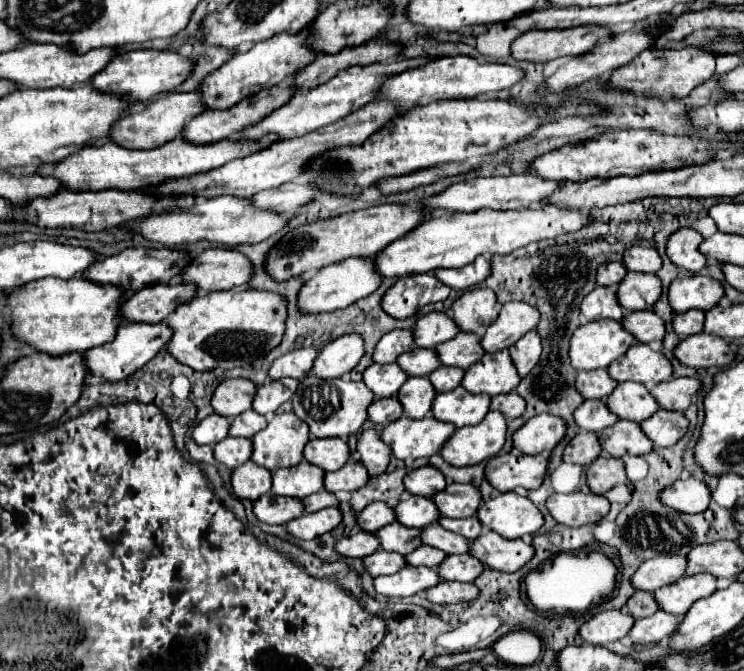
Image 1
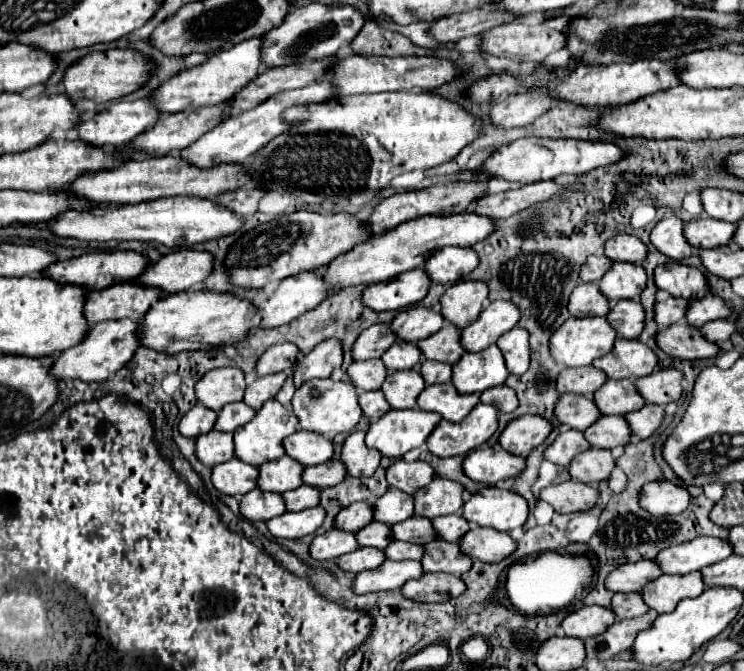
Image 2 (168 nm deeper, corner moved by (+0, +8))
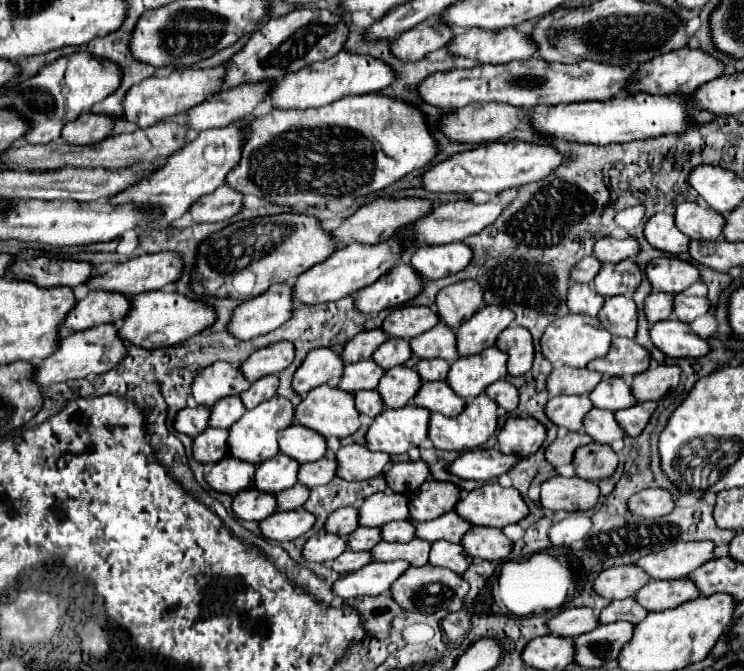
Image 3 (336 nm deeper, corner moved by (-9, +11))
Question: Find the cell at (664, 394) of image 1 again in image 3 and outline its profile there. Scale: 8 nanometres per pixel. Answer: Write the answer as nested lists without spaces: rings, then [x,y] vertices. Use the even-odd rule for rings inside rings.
[[[678,366],[648,368],[646,372],[640,372],[632,378],[632,384],[630,384],[632,396],[636,396],[638,402],[646,402],[646,400],[658,402],[678,386],[680,372],[682,370]]]

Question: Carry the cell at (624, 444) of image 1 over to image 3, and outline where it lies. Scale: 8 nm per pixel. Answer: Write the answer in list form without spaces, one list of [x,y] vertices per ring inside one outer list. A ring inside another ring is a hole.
[[[592,408],[586,416],[584,416],[584,426],[582,430],[600,444],[608,444],[612,440],[624,438],[624,432],[620,430],[620,426],[614,420],[612,412],[604,412],[604,410],[596,410]]]

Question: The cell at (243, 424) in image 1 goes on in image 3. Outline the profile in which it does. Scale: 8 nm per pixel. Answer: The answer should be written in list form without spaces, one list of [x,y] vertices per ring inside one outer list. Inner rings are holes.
[[[238,396],[220,398],[216,404],[210,406],[208,426],[228,430],[242,416],[242,412],[246,412],[246,408],[244,408],[244,404],[242,404],[242,400]]]

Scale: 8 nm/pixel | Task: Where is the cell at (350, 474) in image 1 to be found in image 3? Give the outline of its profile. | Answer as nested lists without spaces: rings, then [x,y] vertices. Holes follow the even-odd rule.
[[[328,458],[308,462],[298,470],[298,482],[304,484],[306,488],[328,484],[328,480],[332,480],[334,476],[336,476],[336,460],[328,460]]]

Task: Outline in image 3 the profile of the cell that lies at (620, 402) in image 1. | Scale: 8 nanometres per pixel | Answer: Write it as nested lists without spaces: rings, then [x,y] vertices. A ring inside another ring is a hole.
[[[604,378],[588,394],[588,398],[592,400],[594,408],[604,408],[604,410],[616,412],[616,410],[624,410],[624,408],[636,404],[636,400],[630,394],[632,394],[632,390],[624,378]]]

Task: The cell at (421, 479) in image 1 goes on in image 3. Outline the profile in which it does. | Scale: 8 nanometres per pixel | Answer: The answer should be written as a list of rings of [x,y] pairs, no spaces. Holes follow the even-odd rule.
[[[422,460],[396,462],[384,472],[388,488],[392,488],[394,492],[400,492],[400,494],[412,494],[416,488],[420,488],[420,484],[424,480],[428,480],[428,476],[430,476],[428,466]]]

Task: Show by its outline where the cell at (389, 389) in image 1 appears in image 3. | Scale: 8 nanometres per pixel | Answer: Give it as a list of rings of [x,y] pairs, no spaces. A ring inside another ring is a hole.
[[[362,360],[356,364],[346,364],[344,374],[336,388],[354,392],[354,390],[374,390],[380,378],[384,376],[384,370],[374,364],[374,360]]]

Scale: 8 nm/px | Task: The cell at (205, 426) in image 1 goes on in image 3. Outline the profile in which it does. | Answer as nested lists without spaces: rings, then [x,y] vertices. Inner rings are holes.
[[[186,406],[182,408],[176,418],[174,418],[174,428],[176,432],[182,432],[190,438],[198,436],[208,428],[208,406]]]

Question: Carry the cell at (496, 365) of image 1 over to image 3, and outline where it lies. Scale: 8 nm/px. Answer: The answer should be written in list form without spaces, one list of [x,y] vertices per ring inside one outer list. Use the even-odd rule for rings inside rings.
[[[490,346],[476,356],[458,358],[450,366],[446,382],[460,398],[470,400],[482,394],[492,382],[506,376],[506,358],[508,356],[496,346]]]

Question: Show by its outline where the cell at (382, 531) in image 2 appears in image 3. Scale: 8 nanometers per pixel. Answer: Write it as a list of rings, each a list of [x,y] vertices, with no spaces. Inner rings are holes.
[[[356,528],[352,532],[352,536],[348,536],[348,548],[354,552],[362,552],[362,550],[370,550],[372,546],[376,546],[380,542],[380,528]]]

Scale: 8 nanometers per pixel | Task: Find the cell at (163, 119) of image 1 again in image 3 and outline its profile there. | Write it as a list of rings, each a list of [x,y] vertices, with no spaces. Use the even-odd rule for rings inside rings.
[[[84,112],[62,128],[62,138],[68,144],[98,144],[104,136],[110,136],[112,126],[114,120],[110,116]]]

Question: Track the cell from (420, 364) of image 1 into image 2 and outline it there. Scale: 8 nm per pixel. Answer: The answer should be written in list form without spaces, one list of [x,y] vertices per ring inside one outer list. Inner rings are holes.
[[[397,339],[381,357],[385,367],[391,371],[401,371],[401,369],[413,369],[417,363],[425,361],[421,349],[415,343],[407,343],[403,339]]]

